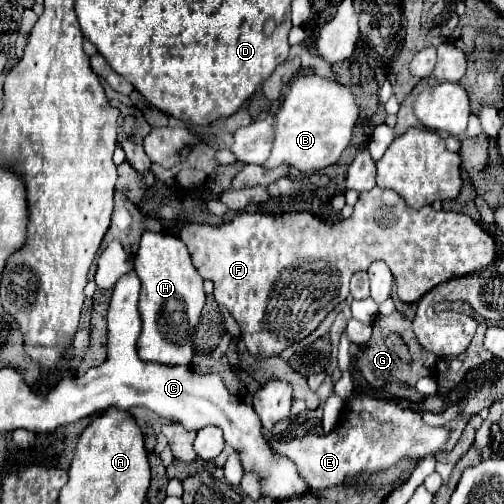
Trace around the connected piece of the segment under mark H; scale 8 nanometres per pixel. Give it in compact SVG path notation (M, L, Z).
M150 231L144 233L138 255L134 259L134 271L142 281L138 303L138 311L142 317L142 331L138 337L138 357L142 361L162 365L190 365L194 355L190 337L194 333L194 325L200 319L206 295L202 289L202 277L192 267L188 249L184 247L182 239Z

